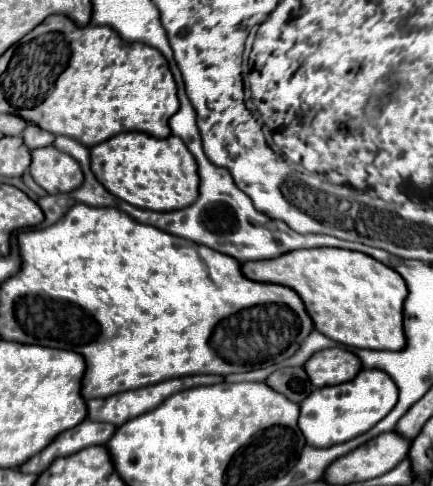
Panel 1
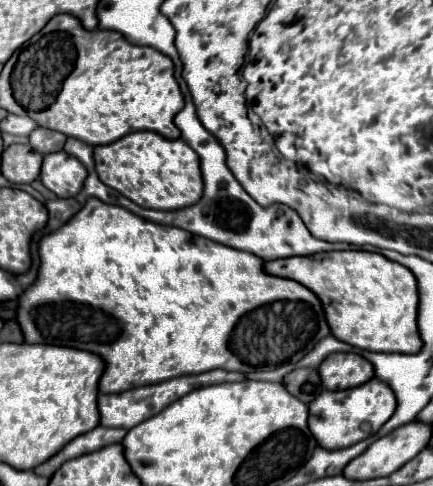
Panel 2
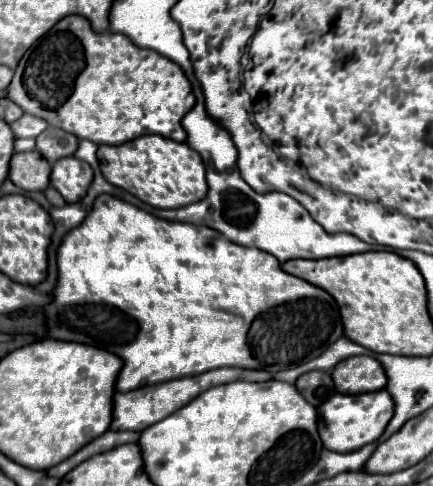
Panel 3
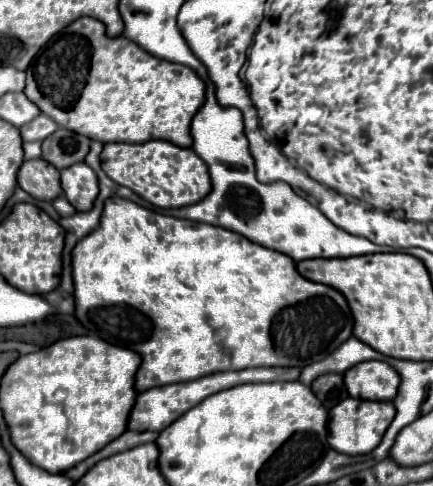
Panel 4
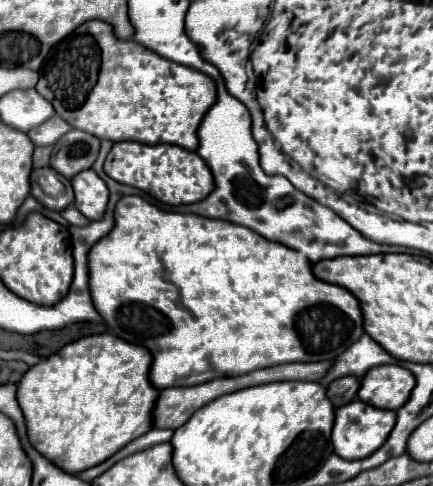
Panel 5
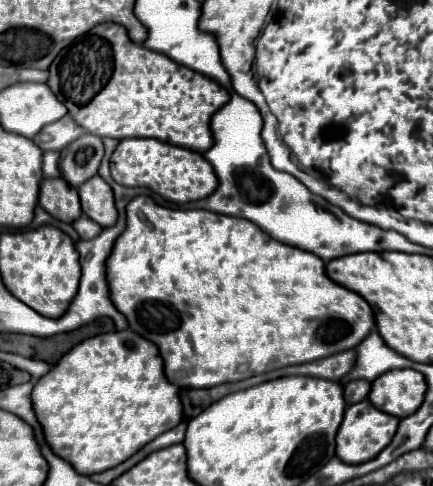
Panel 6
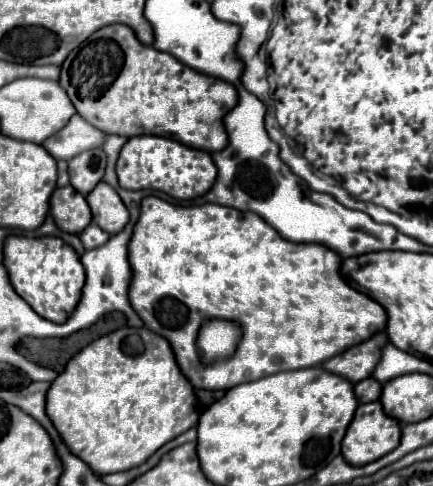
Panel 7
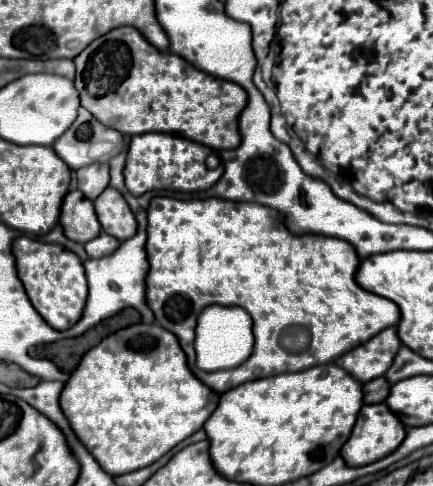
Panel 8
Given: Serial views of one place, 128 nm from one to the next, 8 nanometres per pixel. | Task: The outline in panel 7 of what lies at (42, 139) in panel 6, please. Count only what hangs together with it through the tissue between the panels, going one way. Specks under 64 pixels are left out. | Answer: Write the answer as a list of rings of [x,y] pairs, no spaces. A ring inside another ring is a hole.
[[[74,114],[72,120],[68,120],[68,124],[60,132],[56,132],[56,136],[50,136],[48,140],[44,140],[42,146],[56,160],[58,158],[70,160],[76,154],[102,144],[104,144],[104,132],[96,130],[82,116]]]

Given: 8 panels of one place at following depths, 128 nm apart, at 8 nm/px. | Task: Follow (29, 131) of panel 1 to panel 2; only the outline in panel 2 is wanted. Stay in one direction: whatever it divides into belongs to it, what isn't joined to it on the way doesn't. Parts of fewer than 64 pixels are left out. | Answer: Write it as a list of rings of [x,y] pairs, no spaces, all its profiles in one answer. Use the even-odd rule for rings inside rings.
[[[36,128],[36,132],[30,132],[30,146],[36,148],[36,152],[40,154],[50,154],[50,152],[60,152],[66,136],[48,128]]]

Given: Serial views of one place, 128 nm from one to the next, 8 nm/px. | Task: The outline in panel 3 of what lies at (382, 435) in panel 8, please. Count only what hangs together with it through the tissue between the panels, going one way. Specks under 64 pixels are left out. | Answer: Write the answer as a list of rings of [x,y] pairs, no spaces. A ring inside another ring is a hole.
[[[386,388],[368,394],[336,394],[332,400],[324,400],[316,412],[320,416],[318,432],[324,448],[334,452],[352,452],[380,438],[394,414],[394,400]]]

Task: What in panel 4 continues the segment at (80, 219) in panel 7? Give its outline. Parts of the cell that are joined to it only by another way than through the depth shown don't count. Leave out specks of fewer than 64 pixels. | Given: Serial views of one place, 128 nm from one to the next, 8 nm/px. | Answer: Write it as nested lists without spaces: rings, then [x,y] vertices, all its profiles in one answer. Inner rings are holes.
[[[42,158],[26,160],[20,166],[18,186],[22,190],[26,190],[32,198],[46,200],[46,202],[52,202],[52,198],[62,194],[60,172],[56,168],[52,168],[52,164],[48,164]]]

